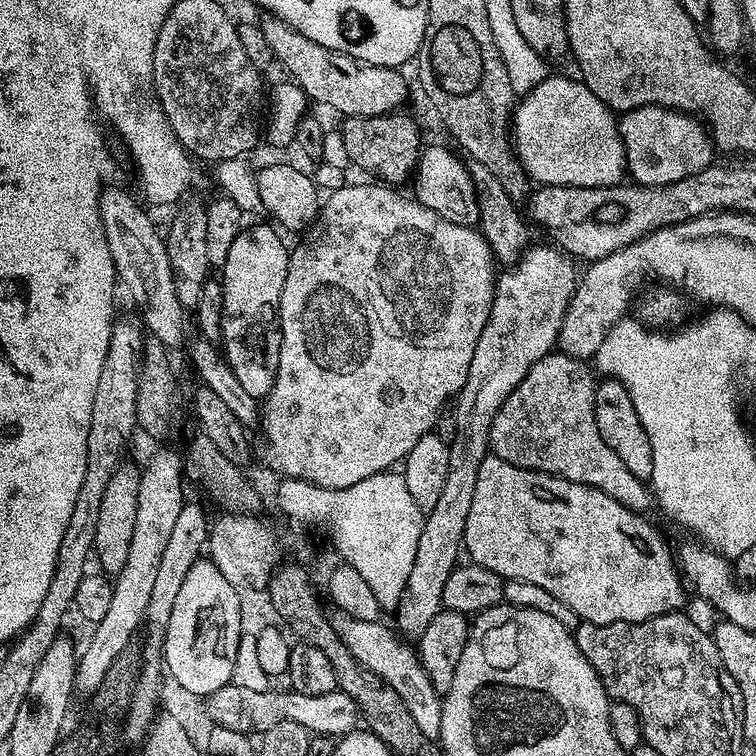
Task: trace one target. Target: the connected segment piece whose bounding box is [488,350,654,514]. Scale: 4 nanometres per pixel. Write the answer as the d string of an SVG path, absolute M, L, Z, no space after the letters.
M553 350L535 364L522 378L522 382L506 398L504 405L494 414L494 422L490 426L488 442L491 455L510 462L516 468L529 468L532 472L545 472L551 476L561 476L570 482L585 484L591 488L610 494L618 502L622 502L633 512L647 513L648 507L653 507L654 497L651 487L640 480L626 465L622 458L602 442L598 434L598 422L594 422L594 402L596 401L597 381L592 381L588 373L589 365L582 360L575 360L565 352Z

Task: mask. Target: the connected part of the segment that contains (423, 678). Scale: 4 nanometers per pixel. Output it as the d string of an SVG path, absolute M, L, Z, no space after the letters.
M339 610L333 611L330 619L338 638L346 644L346 650L350 650L350 654L354 654L354 658L358 658L362 667L378 674L378 678L382 678L382 682L394 686L398 698L402 698L402 702L406 702L406 710L410 710L414 723L418 725L418 730L422 730L422 734L426 734L426 738L439 741L444 701L441 693L434 690L434 682L430 682L430 678L422 666L419 651L413 645L411 648L408 645L411 643L407 639L401 638L391 627L388 629L380 620L362 622Z

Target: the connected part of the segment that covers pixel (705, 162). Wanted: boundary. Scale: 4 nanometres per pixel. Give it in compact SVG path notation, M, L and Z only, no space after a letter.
M651 104L645 108L632 108L619 117L620 140L624 144L624 163L626 172L636 184L646 188L657 188L690 178L713 163L714 145L711 135L695 115L678 112L675 108L662 108Z

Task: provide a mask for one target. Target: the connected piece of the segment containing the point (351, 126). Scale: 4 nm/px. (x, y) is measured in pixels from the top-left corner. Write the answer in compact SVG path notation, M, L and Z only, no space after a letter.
M389 114L386 116L349 116L343 121L344 125L341 126L340 132L344 135L344 152L361 168L364 172L369 172L369 177L375 178L377 181L383 182L389 186L400 186L404 179L411 177L416 170L416 161L420 159L422 151L422 143L420 144L420 128L408 116L400 116L404 114Z

